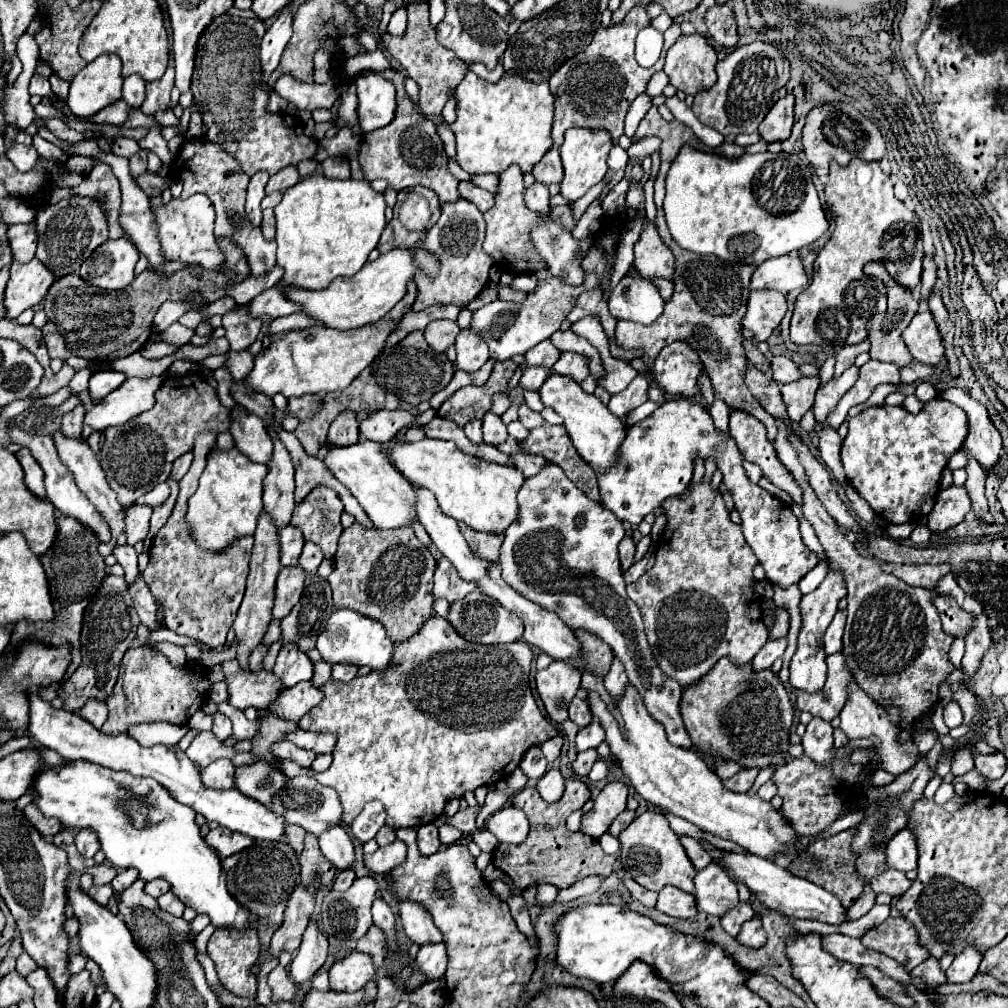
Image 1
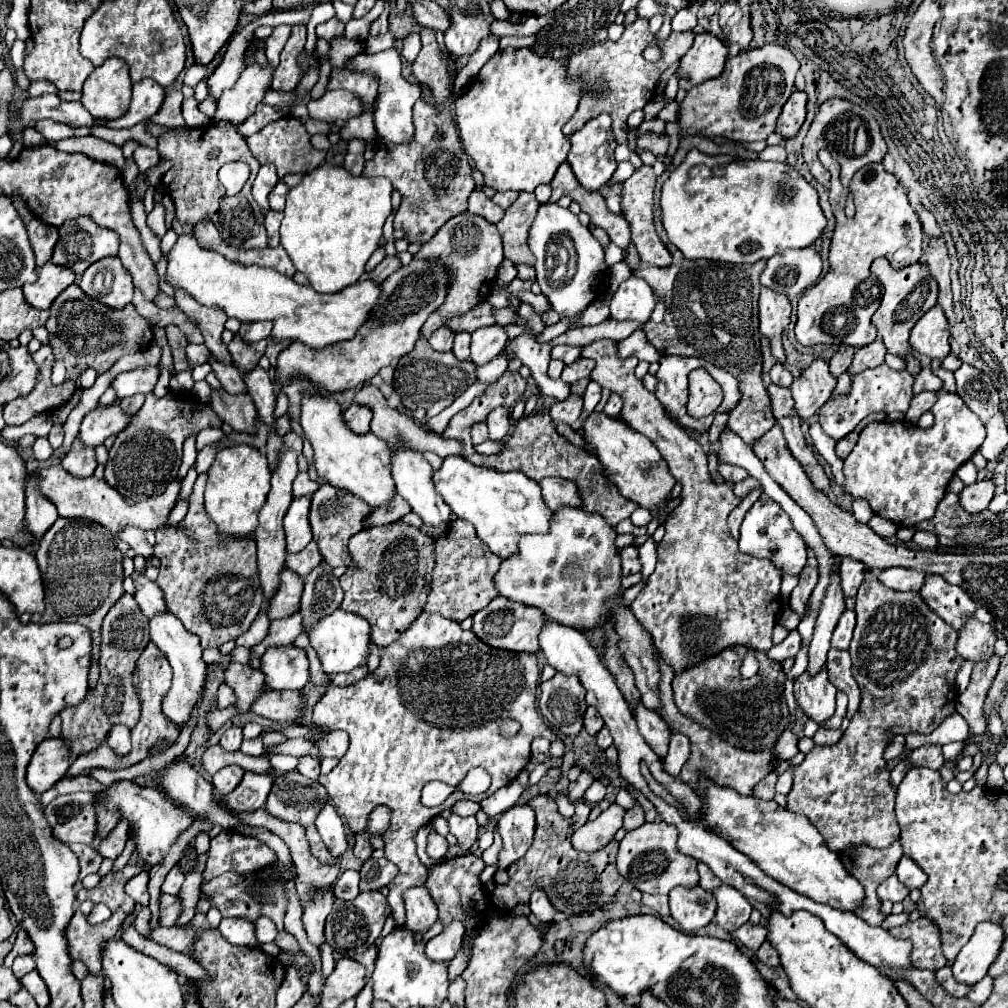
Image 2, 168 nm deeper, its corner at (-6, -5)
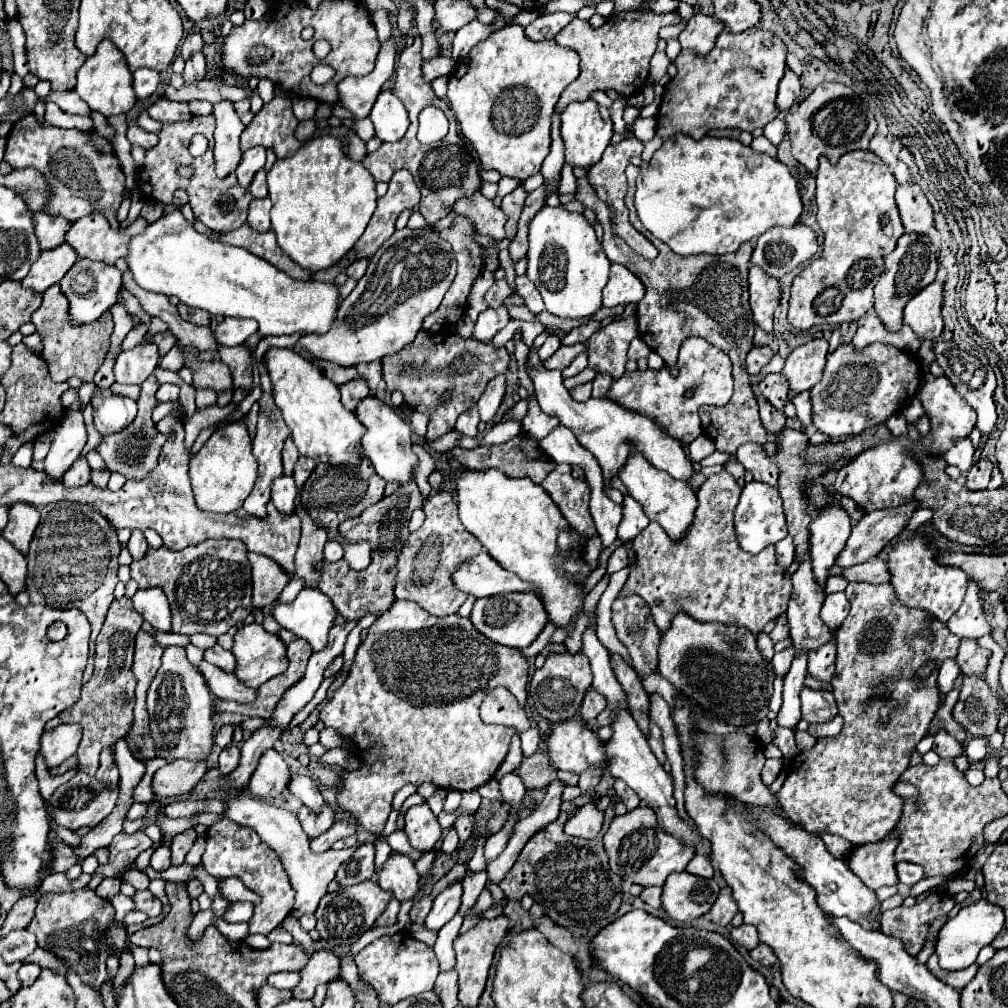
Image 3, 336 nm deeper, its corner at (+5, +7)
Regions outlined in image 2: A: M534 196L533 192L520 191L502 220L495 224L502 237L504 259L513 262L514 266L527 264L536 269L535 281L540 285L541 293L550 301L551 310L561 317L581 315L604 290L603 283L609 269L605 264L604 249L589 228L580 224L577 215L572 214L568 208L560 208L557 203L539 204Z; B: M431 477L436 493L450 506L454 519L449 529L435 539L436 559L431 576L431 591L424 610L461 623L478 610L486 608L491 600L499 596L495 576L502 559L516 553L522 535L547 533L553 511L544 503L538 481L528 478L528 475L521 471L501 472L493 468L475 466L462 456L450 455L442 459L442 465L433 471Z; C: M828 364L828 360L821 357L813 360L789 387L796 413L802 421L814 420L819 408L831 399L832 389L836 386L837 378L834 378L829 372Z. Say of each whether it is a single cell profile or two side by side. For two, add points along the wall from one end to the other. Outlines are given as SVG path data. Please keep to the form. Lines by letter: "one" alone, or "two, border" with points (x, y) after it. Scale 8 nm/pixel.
A: two, border (540, 204), (526, 238), (526, 244), (534, 258), (533, 266)
B: two, border (454, 517), (457, 516), (465, 519), (473, 527), (477, 537), (492, 552), (502, 558)
C: one

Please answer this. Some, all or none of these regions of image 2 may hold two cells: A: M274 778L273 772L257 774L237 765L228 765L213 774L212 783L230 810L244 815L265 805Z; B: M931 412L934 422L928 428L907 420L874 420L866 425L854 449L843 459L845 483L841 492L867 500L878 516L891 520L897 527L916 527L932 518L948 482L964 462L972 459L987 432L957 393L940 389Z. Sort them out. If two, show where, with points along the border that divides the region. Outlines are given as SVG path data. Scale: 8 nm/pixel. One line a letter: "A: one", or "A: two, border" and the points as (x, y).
A: two, border (245, 771), (237, 785), (229, 793), (221, 796)
B: one

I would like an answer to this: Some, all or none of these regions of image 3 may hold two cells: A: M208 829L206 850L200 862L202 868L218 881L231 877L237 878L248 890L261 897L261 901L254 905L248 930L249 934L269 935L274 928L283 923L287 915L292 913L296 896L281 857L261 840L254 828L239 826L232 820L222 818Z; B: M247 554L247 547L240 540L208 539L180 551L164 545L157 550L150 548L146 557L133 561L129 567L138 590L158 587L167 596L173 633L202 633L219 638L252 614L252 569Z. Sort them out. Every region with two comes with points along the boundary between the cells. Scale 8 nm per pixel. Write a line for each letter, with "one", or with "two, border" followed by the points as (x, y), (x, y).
A: one
B: one

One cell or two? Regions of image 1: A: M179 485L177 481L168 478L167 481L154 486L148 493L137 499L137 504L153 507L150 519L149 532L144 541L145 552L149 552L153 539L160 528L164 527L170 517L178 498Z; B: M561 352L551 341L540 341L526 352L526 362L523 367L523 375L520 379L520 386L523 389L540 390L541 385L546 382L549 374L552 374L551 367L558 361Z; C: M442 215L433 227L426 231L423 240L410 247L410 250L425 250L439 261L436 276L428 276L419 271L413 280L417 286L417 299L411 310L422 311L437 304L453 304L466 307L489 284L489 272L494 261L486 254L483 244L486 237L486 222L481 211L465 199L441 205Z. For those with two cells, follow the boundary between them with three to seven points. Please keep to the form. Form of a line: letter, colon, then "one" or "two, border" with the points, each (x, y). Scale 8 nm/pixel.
A: two, border (165, 481), (169, 488), (169, 494), (164, 501), (154, 508)
B: two, border (523, 368), (541, 365), (550, 369)
C: one

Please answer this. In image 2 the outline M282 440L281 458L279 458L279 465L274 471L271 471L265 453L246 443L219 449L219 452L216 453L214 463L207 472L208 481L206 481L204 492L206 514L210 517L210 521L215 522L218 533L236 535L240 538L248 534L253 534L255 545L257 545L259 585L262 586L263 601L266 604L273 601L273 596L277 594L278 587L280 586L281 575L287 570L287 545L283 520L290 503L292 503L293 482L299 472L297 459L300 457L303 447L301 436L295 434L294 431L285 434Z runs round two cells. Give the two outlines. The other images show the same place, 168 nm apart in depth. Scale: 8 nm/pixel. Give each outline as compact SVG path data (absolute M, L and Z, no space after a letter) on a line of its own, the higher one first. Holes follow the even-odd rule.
M294 431L285 434L282 440L283 445L279 465L277 469L272 471L271 490L266 497L266 503L262 506L258 514L259 526L253 533L253 539L255 539L255 545L257 545L259 585L262 586L263 601L265 601L266 604L273 601L273 596L277 594L278 587L280 586L281 575L287 570L287 545L283 520L287 514L290 503L292 503L293 482L299 472L297 459L300 457L303 447L301 436L295 434Z
M246 443L237 446L219 449L216 453L214 463L208 470L208 481L206 481L204 492L204 508L210 521L214 521L218 533L245 537L253 534L258 526L258 514L266 503L266 497L271 490L272 471L264 452Z

